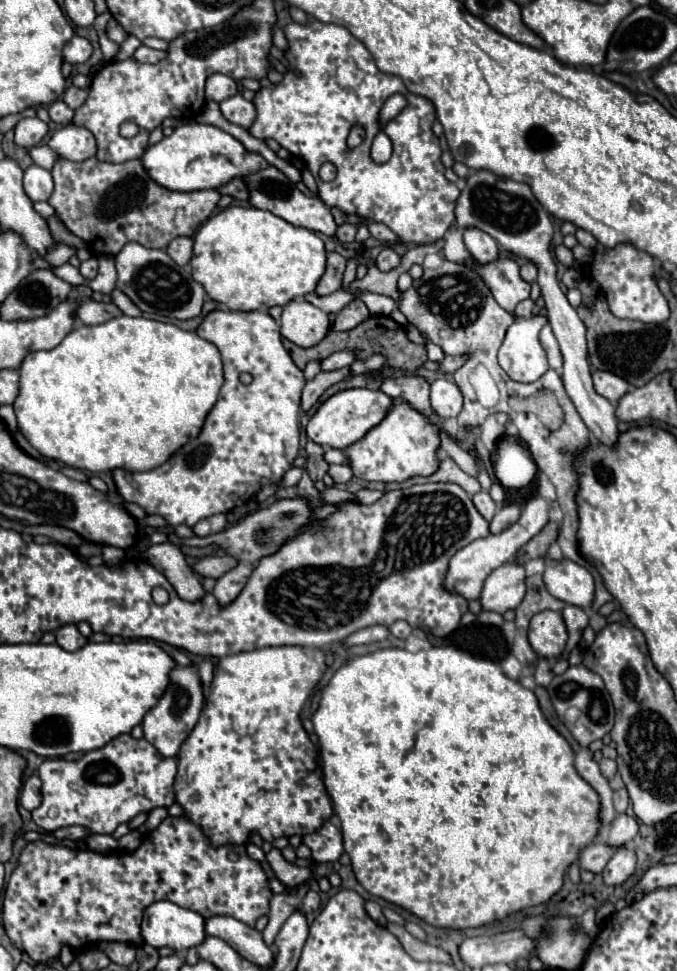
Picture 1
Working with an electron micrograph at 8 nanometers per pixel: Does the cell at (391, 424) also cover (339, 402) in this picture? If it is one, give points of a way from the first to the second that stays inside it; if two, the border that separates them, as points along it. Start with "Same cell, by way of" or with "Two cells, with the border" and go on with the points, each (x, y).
Two cells, with the border (343, 450), (362, 439), (364, 435), (367, 435), (368, 431), (372, 430), (372, 427), (378, 425), (386, 417), (388, 409), (392, 406), (392, 398)

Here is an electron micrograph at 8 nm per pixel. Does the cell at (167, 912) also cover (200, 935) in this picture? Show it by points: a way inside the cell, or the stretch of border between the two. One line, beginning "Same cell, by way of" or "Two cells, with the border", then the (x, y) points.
Same cell, by way of (169, 911), (188, 920)

